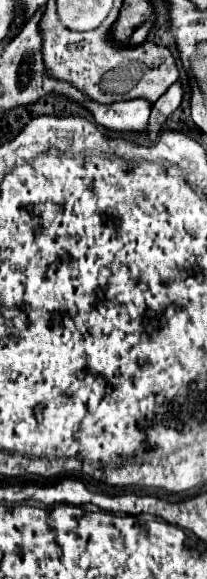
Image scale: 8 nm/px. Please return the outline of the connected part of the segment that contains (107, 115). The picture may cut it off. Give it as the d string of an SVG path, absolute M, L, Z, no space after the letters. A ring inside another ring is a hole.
M86 98L82 104L86 110L90 110L96 118L96 122L104 128L116 130L116 132L130 132L130 130L144 130L148 126L148 116L152 110L152 104L146 100L126 100L126 102L112 102L112 104L98 104L90 98Z

